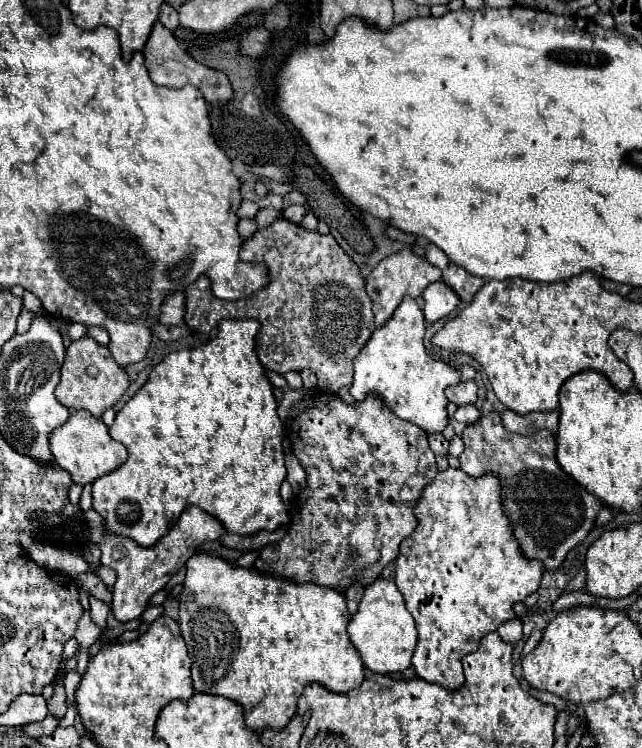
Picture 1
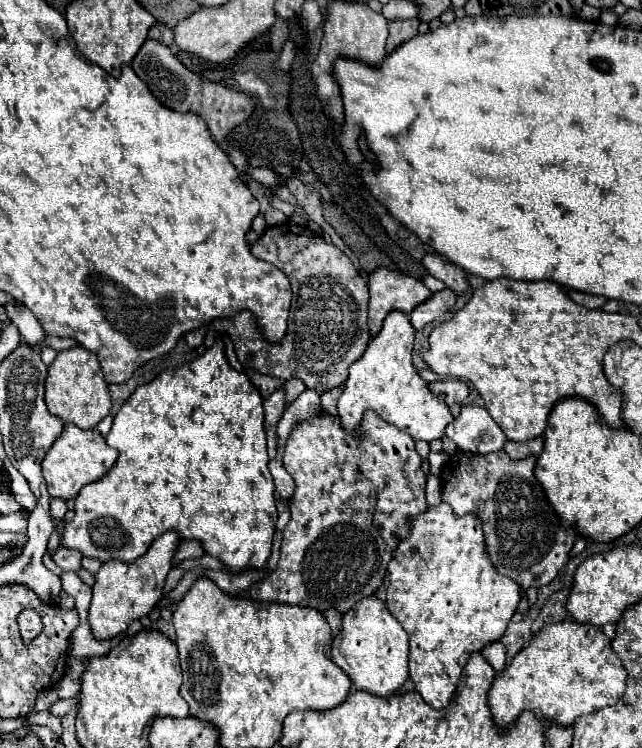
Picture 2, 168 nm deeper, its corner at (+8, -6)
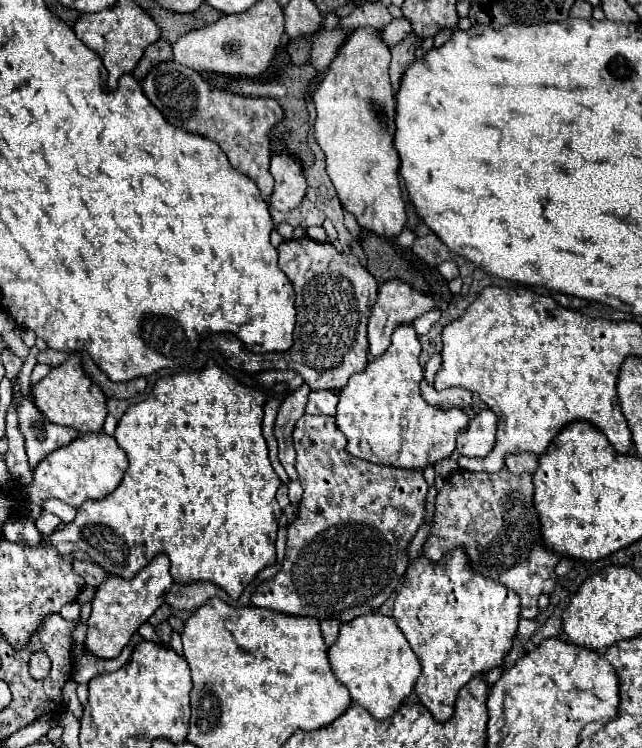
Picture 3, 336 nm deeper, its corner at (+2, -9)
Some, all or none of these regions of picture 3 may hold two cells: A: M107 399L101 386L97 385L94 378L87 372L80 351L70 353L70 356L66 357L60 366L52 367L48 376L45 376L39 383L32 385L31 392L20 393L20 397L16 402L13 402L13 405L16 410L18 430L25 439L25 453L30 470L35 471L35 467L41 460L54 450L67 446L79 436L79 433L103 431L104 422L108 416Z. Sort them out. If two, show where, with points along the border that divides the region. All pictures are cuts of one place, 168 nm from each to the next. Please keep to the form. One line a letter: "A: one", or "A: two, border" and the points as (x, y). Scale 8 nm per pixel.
A: two, border (31, 392), (35, 406), (49, 422), (52, 421), (59, 425), (72, 427), (79, 432)

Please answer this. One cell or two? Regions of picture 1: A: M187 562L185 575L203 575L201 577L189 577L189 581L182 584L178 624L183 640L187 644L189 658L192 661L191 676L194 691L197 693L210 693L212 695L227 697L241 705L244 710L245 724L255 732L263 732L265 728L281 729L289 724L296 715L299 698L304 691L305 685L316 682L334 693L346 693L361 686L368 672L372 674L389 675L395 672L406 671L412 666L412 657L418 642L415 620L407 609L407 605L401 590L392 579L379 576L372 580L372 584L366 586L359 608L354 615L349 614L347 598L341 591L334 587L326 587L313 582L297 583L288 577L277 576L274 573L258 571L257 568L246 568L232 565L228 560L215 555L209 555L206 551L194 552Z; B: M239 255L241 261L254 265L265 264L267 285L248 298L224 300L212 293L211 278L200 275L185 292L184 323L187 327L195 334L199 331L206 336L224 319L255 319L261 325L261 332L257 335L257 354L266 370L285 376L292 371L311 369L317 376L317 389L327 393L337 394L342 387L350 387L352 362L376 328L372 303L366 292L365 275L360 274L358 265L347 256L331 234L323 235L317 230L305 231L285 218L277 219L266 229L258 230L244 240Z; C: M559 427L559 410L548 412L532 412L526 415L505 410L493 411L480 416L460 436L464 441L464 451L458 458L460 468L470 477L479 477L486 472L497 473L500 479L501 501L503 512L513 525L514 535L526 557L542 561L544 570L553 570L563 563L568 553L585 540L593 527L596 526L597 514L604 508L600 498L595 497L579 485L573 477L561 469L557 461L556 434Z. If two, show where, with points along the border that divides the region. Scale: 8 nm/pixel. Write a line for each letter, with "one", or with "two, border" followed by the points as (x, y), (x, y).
A: two, border (352, 616), (346, 626), (346, 633), (356, 648), (367, 672)
B: one
C: two, border (502, 412), (502, 422), (514, 432), (526, 434), (538, 428), (547, 428), (555, 434)

